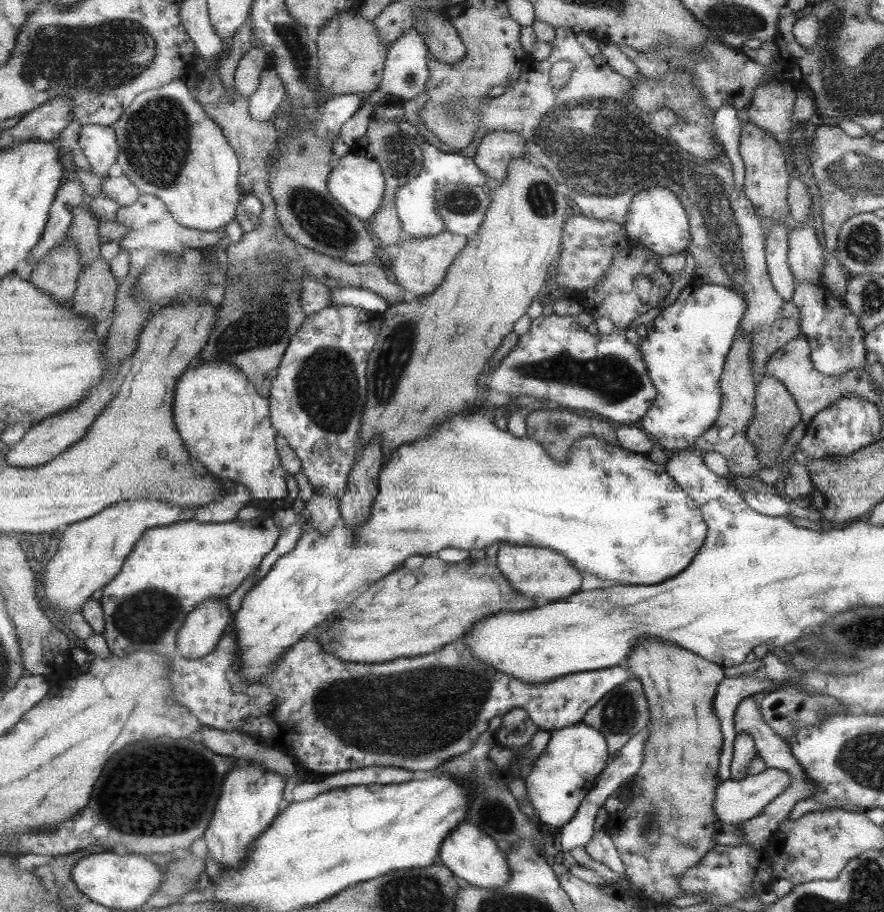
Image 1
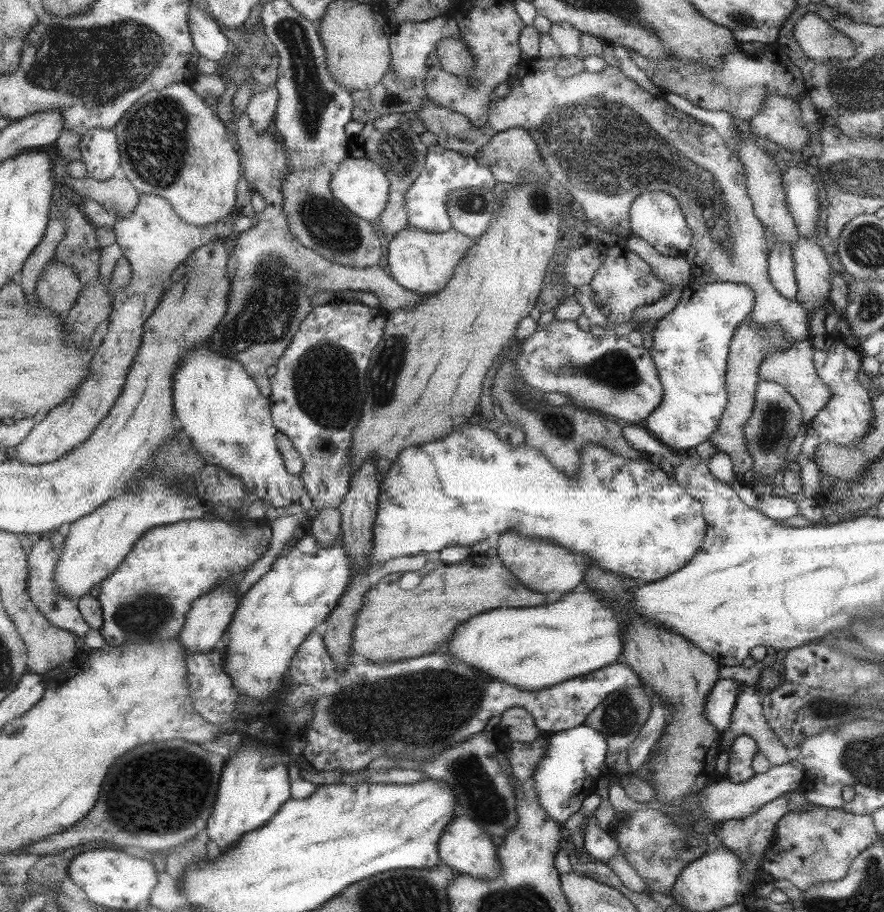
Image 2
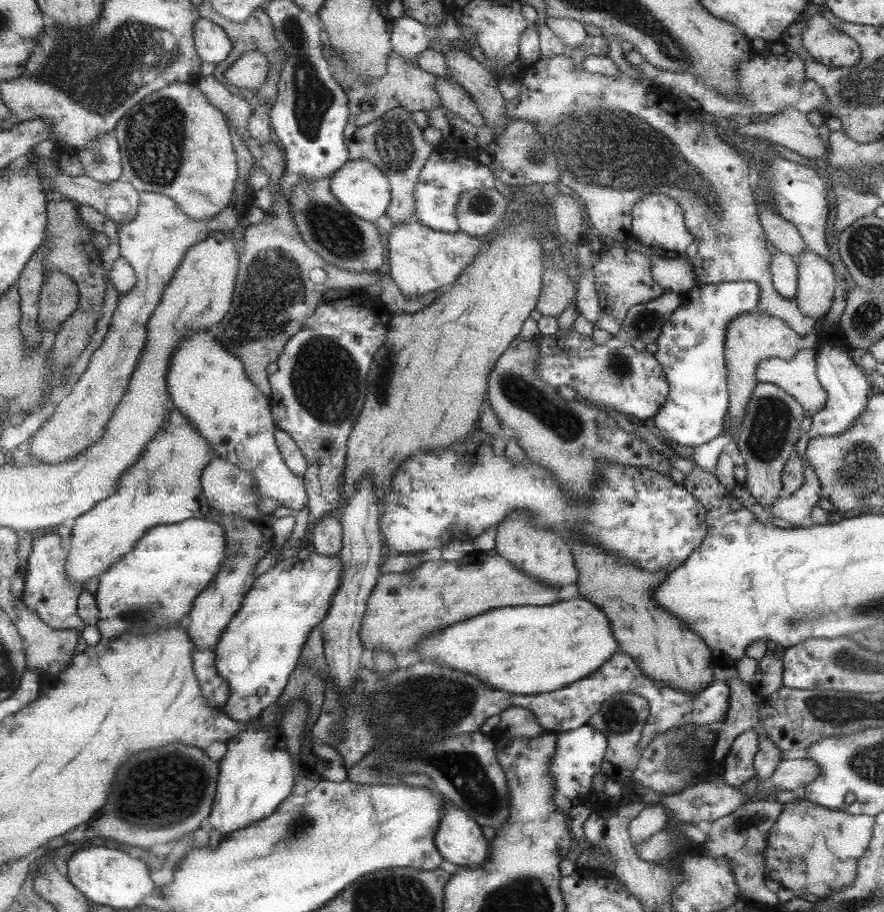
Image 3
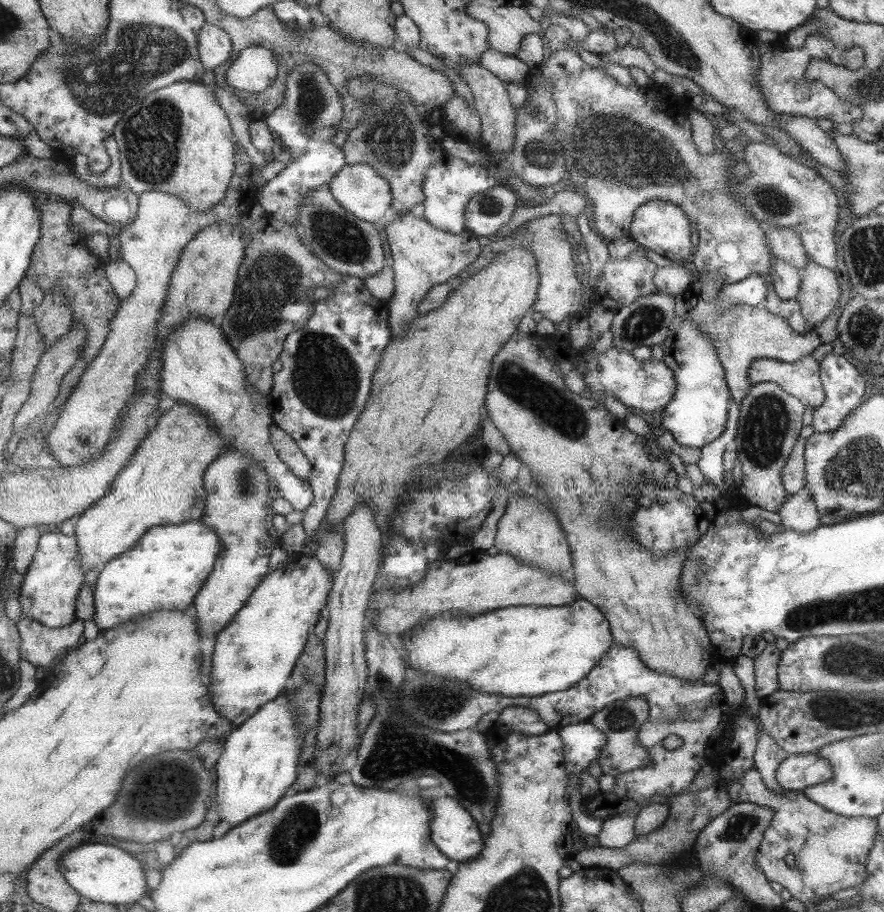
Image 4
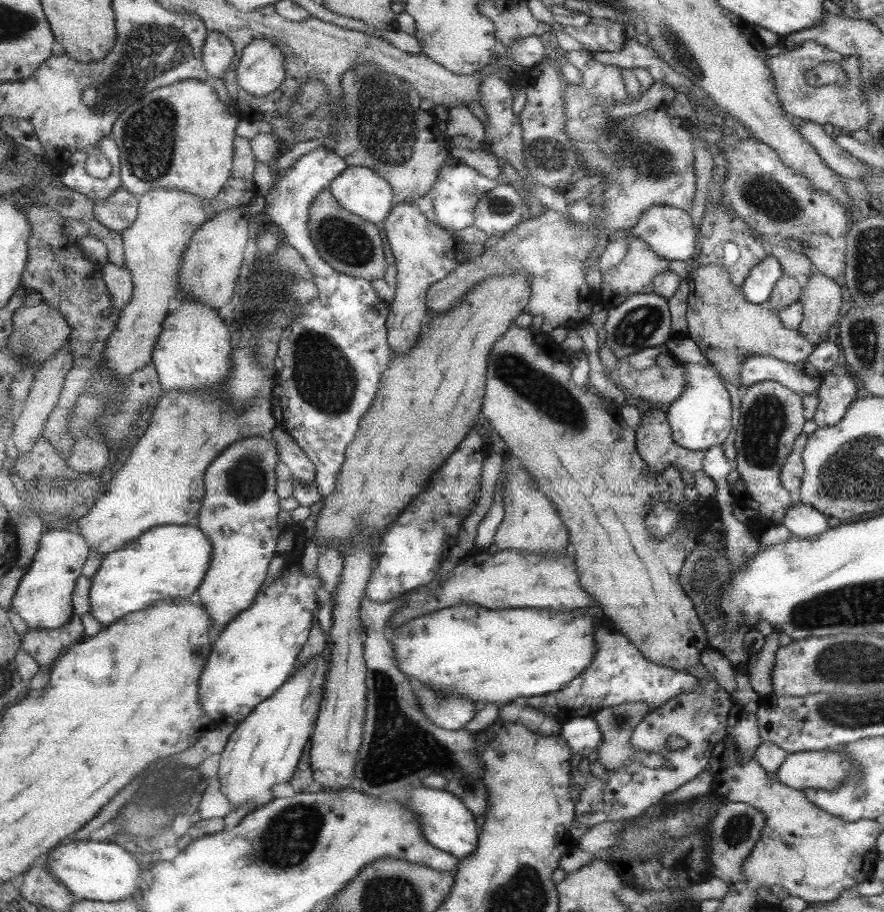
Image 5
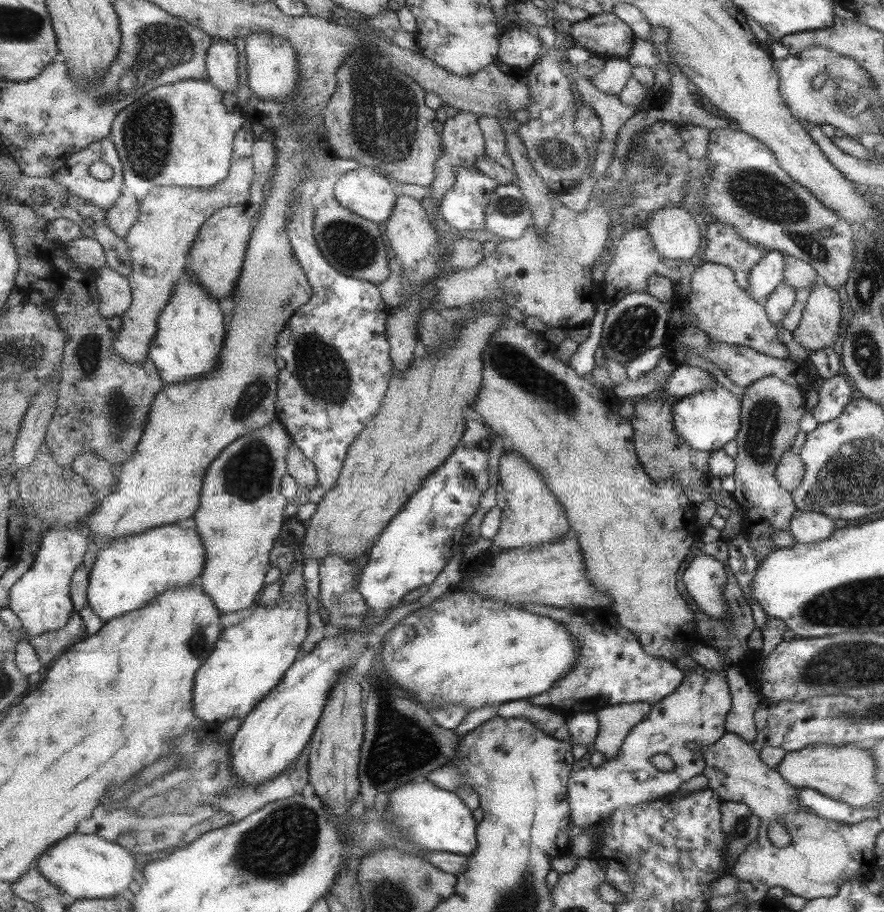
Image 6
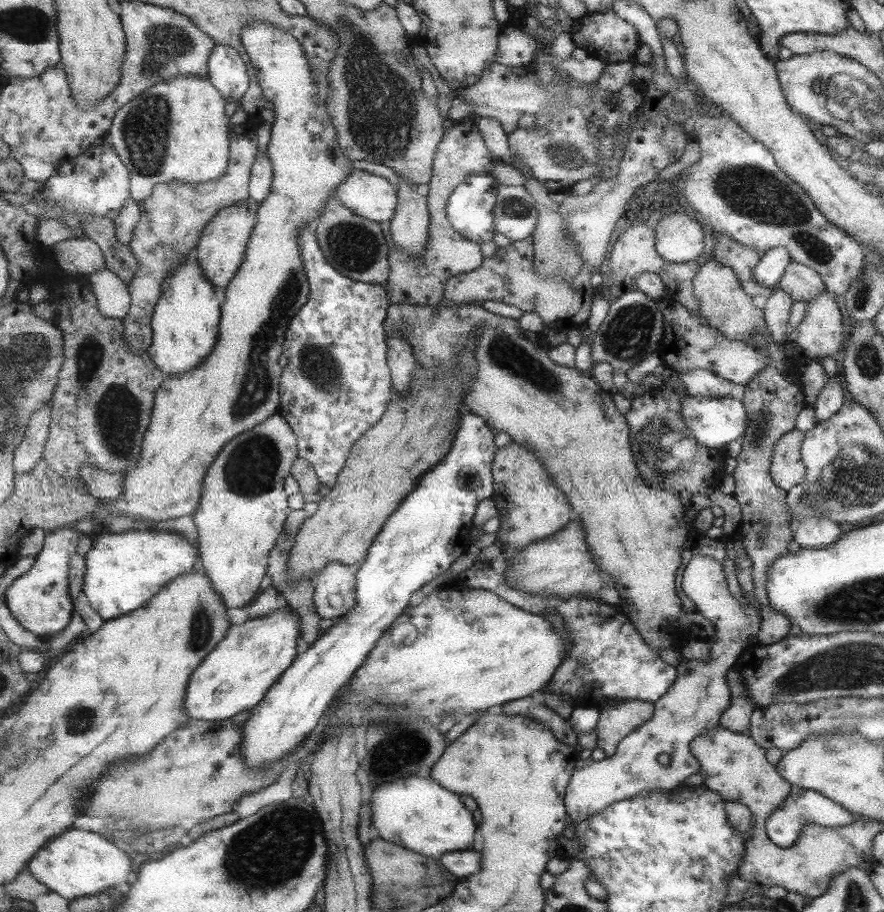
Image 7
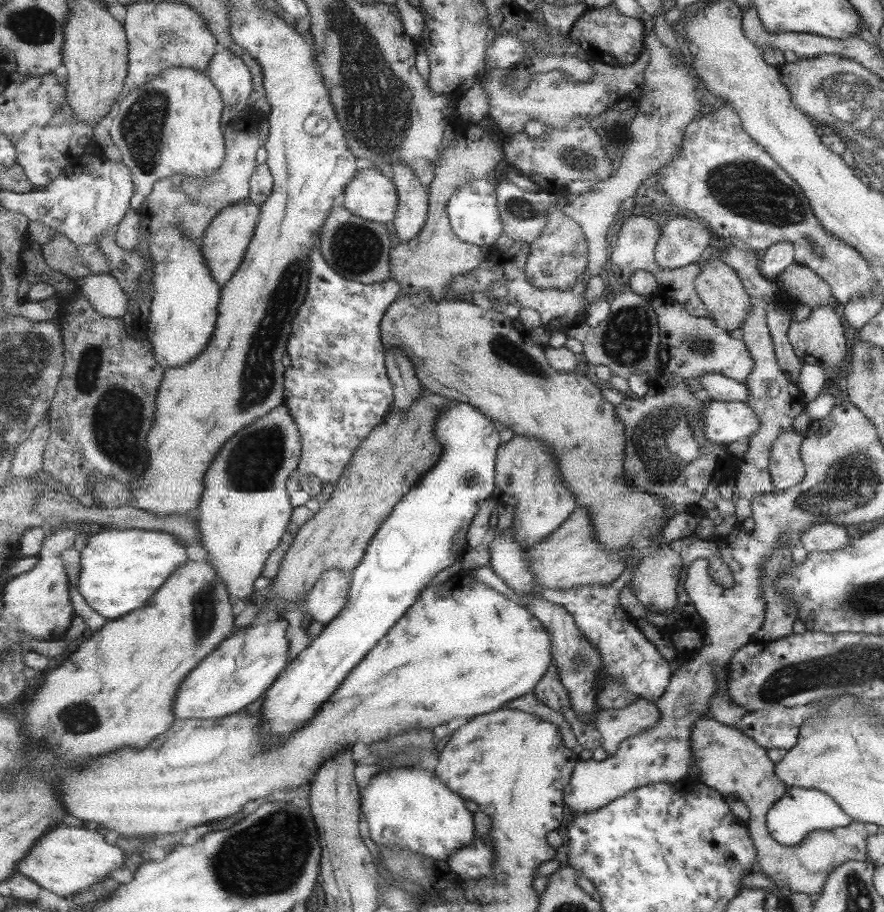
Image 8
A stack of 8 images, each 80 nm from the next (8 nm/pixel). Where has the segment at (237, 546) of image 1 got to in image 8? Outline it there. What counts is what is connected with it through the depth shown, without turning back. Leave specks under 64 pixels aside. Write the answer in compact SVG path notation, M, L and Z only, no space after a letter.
M112 527L94 530L87 541L86 547L80 552L82 557L78 590L88 605L108 621L117 620L147 606L150 598L169 580L175 569L188 561L184 544L175 536L162 531Z

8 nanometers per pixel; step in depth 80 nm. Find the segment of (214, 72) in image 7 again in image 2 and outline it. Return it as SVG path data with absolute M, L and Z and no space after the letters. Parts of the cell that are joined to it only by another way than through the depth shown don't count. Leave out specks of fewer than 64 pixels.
M194 4L190 12L190 29L195 47L205 59L223 60L227 52L232 50L232 44L223 32L221 24Z

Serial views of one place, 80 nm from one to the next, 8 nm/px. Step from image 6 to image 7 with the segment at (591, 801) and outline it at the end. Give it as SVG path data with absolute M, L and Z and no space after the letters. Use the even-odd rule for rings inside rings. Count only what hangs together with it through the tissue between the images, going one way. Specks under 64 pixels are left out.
M696 555L689 559L689 562L684 565L684 571L681 576L681 588L685 596L692 599L696 609L700 612L700 616L707 618L709 622L713 622L715 636L709 642L711 654L707 656L705 661L689 660L685 661L684 664L674 666L677 678L675 678L670 688L663 693L663 696L654 702L654 716L652 719L644 722L626 737L623 737L619 741L618 748L615 749L615 752L610 757L597 761L591 758L578 759L578 765L568 786L565 800L568 814L575 823L587 820L590 816L614 802L631 799L642 790L673 790L687 776L697 773L699 763L688 751L689 742L694 736L697 736L697 733L710 731L717 725L723 710L730 704L730 692L725 674L729 669L733 668L740 654L749 646L747 638L753 632L751 628L762 621L760 611L755 609L747 598L735 599L730 596L721 565L709 556ZM659 754L669 755L669 763L667 765L659 764L657 761Z

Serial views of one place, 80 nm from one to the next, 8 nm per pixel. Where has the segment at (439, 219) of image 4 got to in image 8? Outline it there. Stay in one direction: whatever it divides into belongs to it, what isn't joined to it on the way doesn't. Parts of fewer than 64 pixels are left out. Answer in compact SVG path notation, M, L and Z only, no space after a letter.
M477 180L462 186L459 192L451 197L448 213L455 234L465 242L476 244L479 247L493 247L503 234L504 224L500 215L495 183Z

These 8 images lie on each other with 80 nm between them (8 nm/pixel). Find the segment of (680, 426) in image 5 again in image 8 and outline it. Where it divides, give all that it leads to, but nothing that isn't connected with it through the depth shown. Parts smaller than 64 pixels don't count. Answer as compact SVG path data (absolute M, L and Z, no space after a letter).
M708 401L702 403L702 428L706 439L722 445L745 441L760 428L760 420L746 403Z

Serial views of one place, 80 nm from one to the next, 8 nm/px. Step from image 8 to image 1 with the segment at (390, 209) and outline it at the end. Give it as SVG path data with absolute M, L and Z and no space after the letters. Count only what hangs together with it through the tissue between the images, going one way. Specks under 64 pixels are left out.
M350 153L345 158L335 161L328 187L331 194L348 211L351 211L351 214L363 218L363 220L371 221L384 203L386 186L386 176L378 162L365 158L363 155Z

